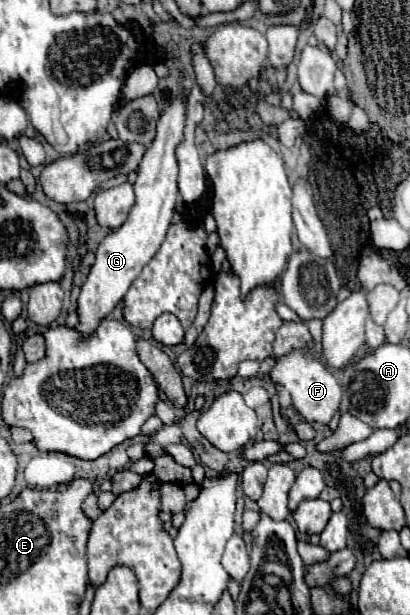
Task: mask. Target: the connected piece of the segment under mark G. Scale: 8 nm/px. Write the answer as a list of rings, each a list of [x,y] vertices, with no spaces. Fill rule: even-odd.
[[[178,94],[172,102],[166,104],[166,110],[160,114],[156,138],[138,166],[138,178],[134,184],[136,202],[128,214],[128,220],[116,232],[110,232],[96,250],[96,262],[90,268],[88,280],[84,282],[78,298],[80,322],[76,324],[76,328],[80,332],[96,330],[98,322],[106,318],[114,310],[114,306],[124,298],[130,284],[136,280],[136,276],[142,272],[142,268],[150,262],[150,258],[158,252],[160,244],[164,242],[166,230],[178,206],[176,148],[184,140],[184,126],[186,126],[186,98]]]

